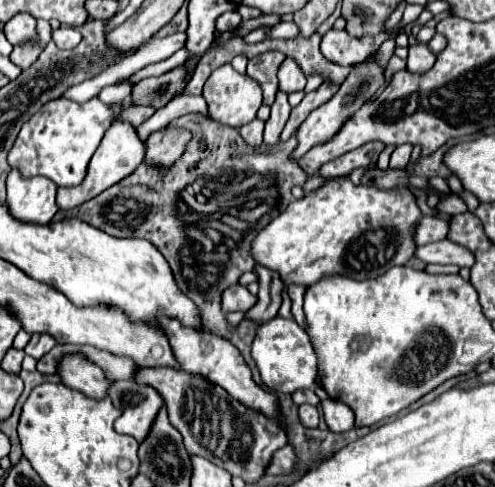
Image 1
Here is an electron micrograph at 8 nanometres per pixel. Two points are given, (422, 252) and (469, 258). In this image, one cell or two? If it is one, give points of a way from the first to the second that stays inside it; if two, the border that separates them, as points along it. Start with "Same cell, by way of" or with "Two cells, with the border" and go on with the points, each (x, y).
Same cell, by way of (442, 255), (453, 251)

